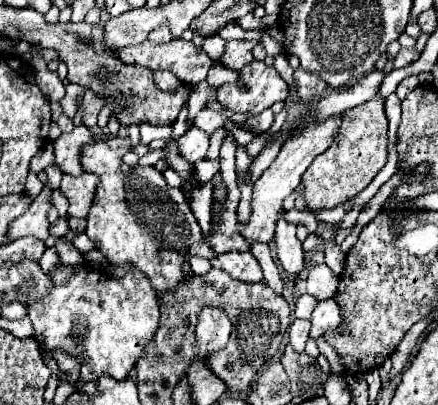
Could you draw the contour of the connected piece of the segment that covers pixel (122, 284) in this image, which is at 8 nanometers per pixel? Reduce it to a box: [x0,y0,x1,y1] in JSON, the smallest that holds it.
[28,264,158,382]

